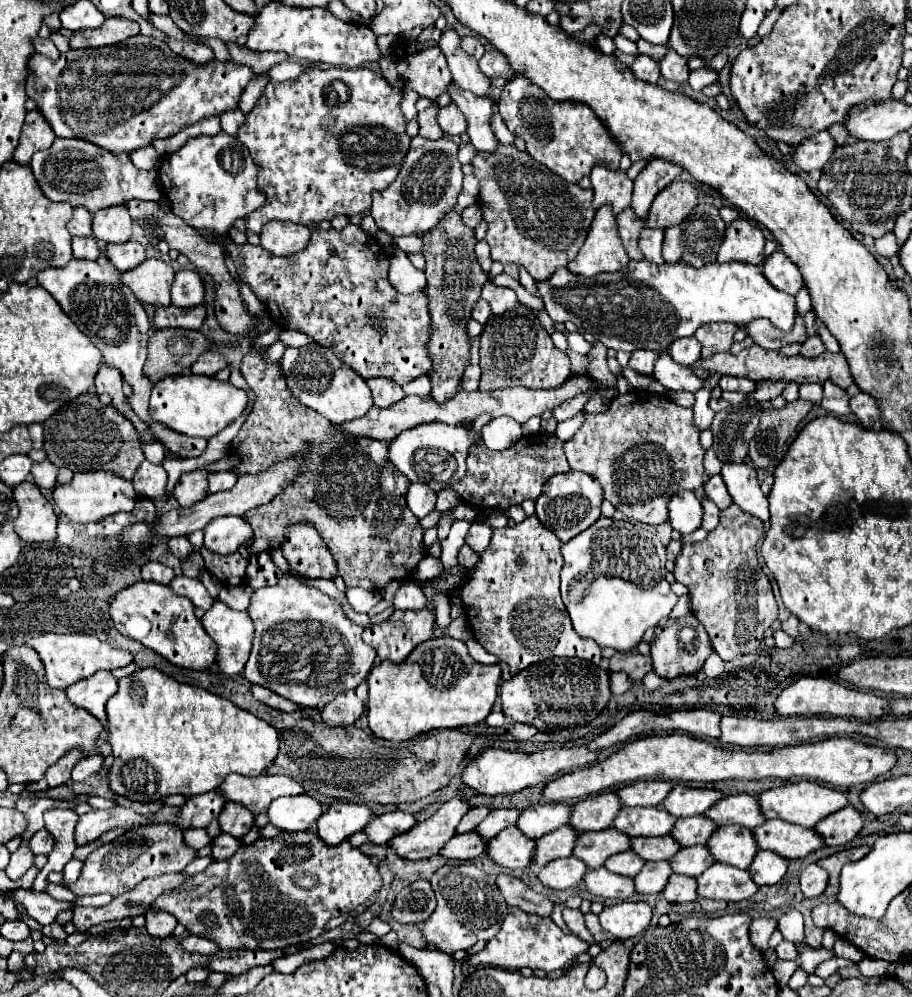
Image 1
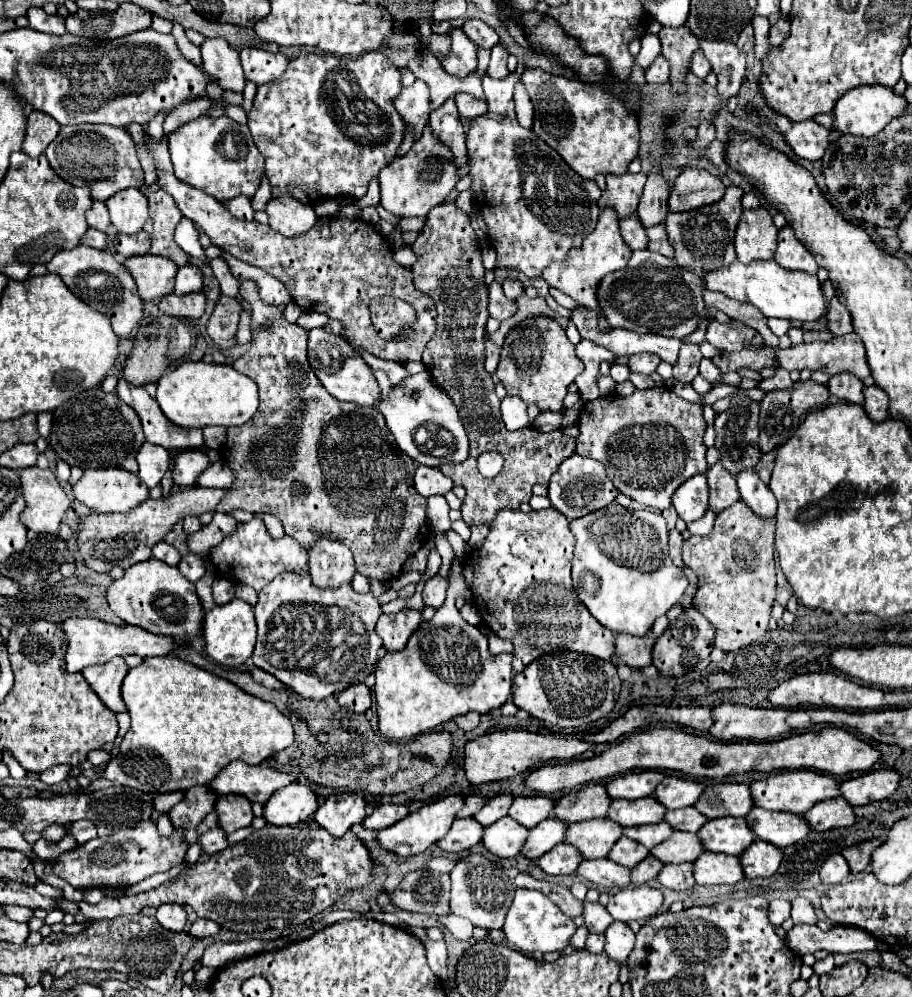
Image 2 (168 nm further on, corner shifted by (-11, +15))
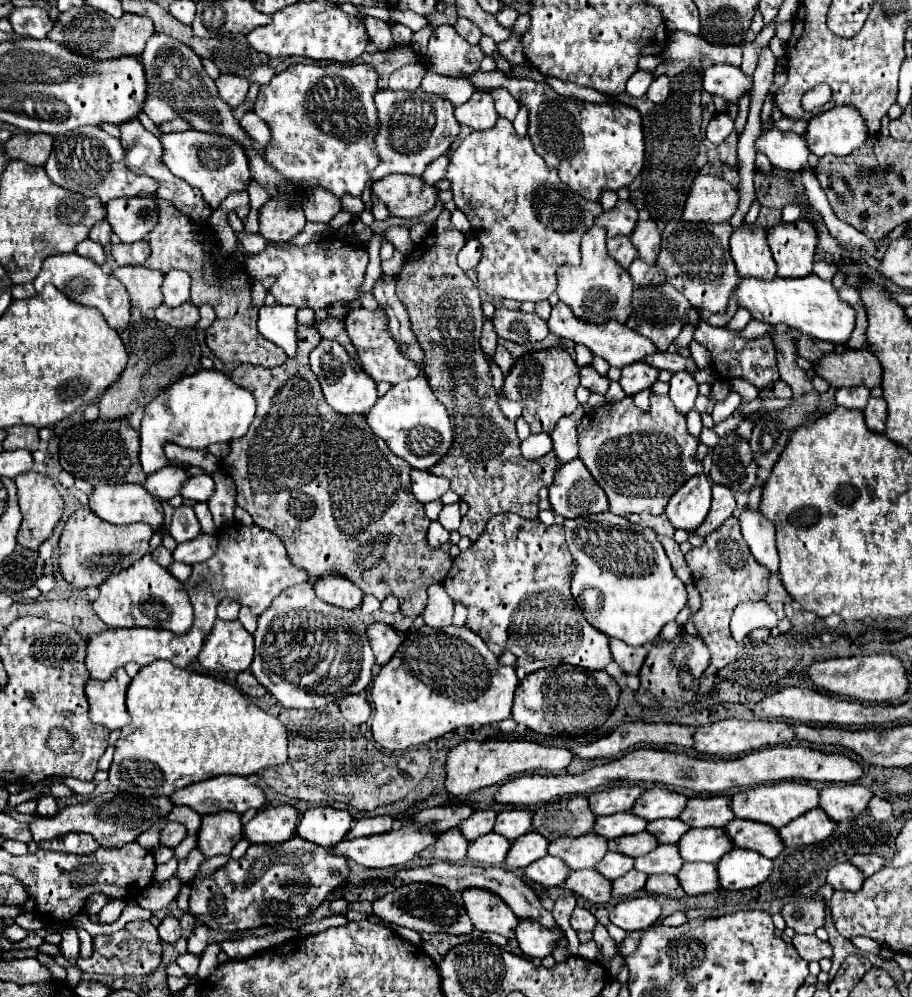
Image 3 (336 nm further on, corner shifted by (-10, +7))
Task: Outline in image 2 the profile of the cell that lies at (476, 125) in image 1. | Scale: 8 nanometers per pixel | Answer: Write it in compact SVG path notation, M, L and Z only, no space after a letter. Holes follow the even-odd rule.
M450 28L450 52L444 58L438 58L440 66L458 78L469 76L477 66L478 46L468 40L468 36L462 32L462 28Z

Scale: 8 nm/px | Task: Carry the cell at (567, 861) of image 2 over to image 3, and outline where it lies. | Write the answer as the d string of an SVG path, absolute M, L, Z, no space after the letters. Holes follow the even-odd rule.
M549 854L525 868L527 878L531 878L533 882L537 882L537 884L541 884L545 888L561 886L567 880L569 872L571 870L567 868L567 864L563 864L563 860L559 860L555 856L549 856Z

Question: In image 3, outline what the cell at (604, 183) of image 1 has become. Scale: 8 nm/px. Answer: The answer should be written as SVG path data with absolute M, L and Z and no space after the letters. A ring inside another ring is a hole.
M619 200L615 208L603 212L601 216L597 216L595 224L603 226L607 230L609 238L619 236L619 234L629 236L633 232L635 224L637 224L637 216L639 216L639 212L637 212L637 208L631 200L627 200L627 202Z

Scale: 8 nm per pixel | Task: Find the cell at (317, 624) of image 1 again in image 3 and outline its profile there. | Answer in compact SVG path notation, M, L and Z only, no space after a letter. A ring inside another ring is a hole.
M311 582L297 584L281 592L273 600L273 604L259 616L259 626L253 636L255 660L251 664L251 672L285 708L311 710L323 708L329 702L339 704L343 696L363 692L373 678L375 654L367 640L367 624L357 616L355 610L337 608L319 600L313 592Z

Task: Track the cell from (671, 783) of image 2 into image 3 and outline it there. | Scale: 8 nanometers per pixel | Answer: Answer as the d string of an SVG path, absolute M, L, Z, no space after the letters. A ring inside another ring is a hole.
M653 786L643 792L631 812L637 812L637 816L643 816L649 822L657 818L677 818L687 802L687 796L673 792L667 786Z

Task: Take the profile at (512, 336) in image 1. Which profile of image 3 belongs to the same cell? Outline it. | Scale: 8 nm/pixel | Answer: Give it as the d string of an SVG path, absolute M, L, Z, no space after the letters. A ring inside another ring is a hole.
M547 348L529 352L513 364L505 376L505 396L523 404L523 418L527 420L533 434L551 432L559 418L571 414L579 402L575 398L575 388L579 386L579 368L565 348Z

